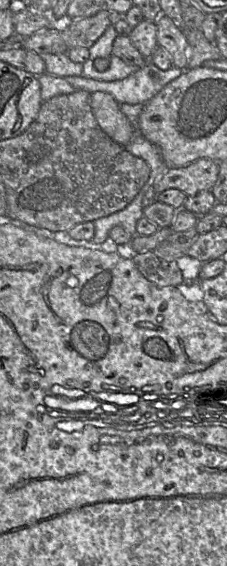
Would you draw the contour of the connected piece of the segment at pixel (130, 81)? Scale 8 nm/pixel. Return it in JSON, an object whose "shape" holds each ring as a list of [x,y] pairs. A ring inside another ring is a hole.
{"shape":[[[151,62],[122,80],[101,81],[80,76],[61,76],[75,89],[89,93],[101,91],[110,94],[119,104],[144,105],[153,98],[165,85],[179,77],[183,71],[171,67],[161,70]]]}

